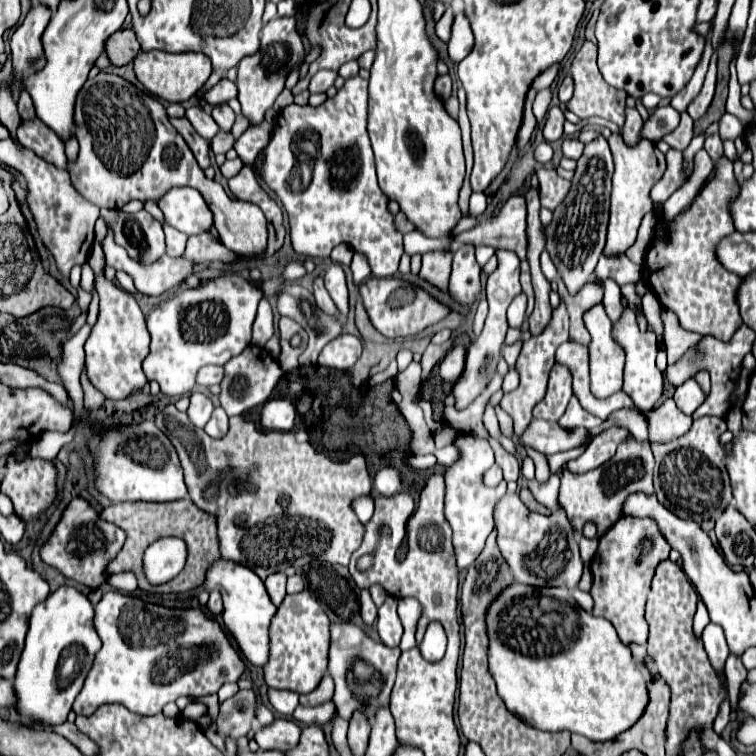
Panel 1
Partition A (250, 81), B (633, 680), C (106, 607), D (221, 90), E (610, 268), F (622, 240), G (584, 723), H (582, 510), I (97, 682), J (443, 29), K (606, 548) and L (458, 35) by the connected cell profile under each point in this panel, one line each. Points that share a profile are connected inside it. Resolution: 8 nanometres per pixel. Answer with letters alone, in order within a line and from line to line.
A
B G
C I
D
E
F
H
J
K
L

